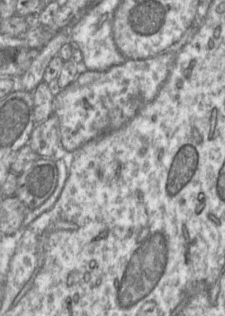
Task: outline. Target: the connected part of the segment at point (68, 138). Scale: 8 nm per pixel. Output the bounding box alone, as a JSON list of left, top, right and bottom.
[53,49,181,152]

